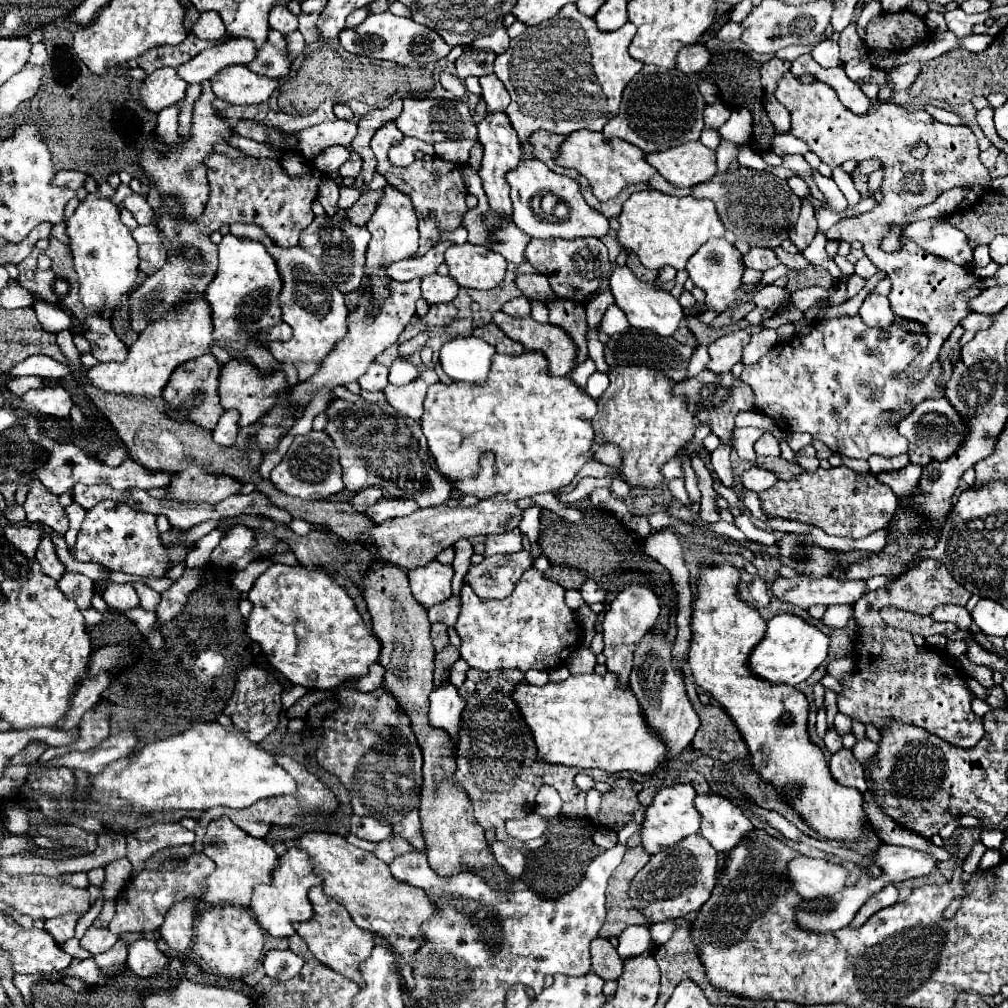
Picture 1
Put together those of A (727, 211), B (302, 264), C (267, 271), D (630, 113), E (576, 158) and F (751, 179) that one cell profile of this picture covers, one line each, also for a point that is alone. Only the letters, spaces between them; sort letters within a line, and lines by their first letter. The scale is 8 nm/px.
A F
B
C
D
E

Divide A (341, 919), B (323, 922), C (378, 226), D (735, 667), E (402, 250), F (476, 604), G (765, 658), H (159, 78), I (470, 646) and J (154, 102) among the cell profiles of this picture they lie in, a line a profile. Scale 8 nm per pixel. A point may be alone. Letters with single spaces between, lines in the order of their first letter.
A B
C E
D
F I
G
H J

